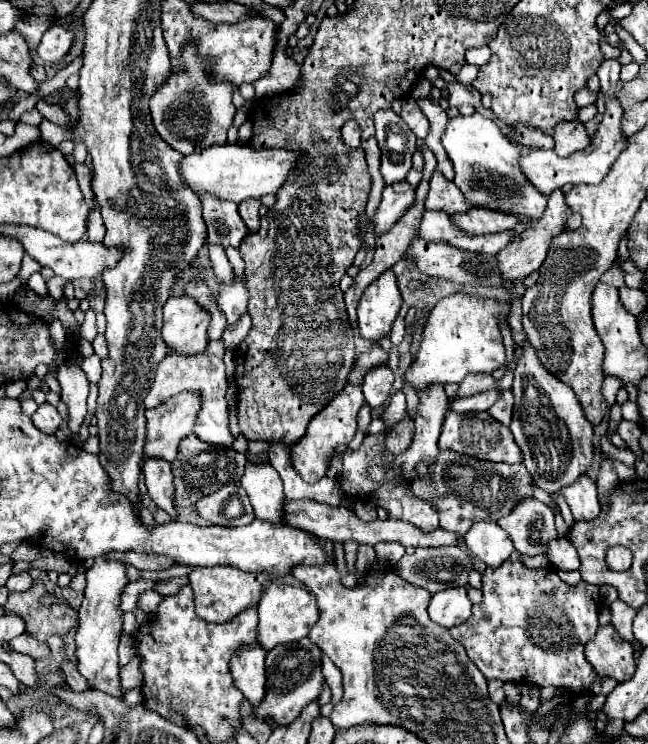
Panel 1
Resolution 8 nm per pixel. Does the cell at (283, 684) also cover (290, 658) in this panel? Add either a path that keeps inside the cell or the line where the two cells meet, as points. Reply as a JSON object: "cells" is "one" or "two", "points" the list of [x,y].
{"cells":"one","points":[[286,671]]}

